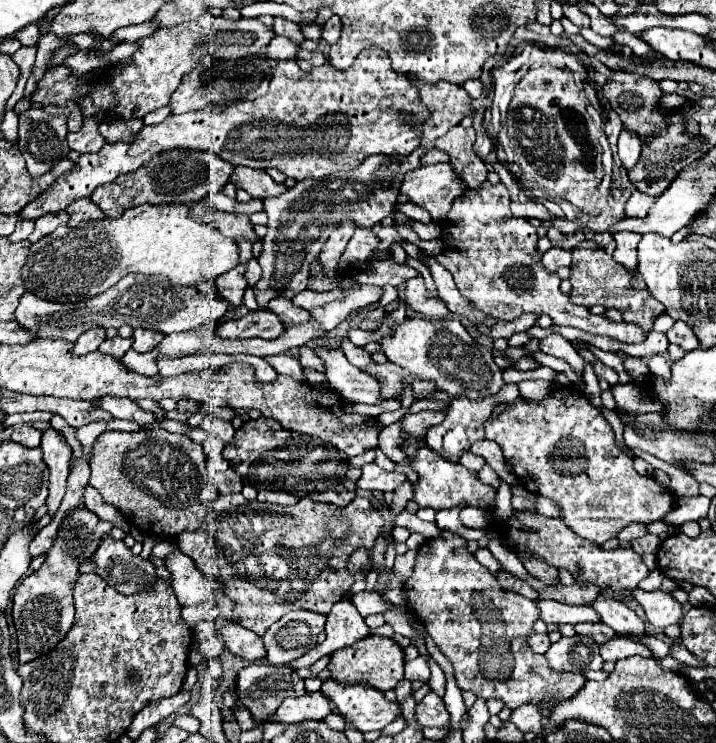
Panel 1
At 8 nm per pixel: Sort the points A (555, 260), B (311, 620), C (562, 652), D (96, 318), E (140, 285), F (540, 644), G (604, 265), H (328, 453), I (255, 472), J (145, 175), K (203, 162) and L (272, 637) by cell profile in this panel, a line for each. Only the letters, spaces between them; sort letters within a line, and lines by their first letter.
A
B L
C
D E
F
G
H I
J K

